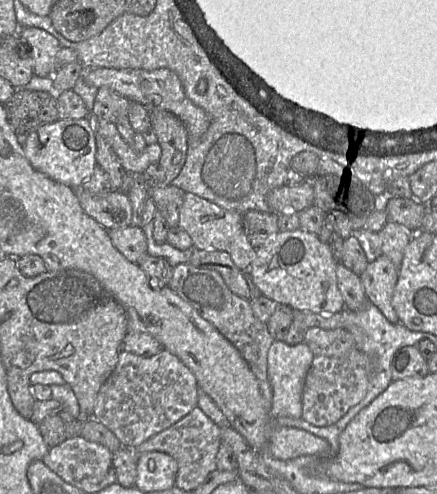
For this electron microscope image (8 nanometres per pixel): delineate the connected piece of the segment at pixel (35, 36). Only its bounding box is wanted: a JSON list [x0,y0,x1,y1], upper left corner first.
[17,27,61,76]

